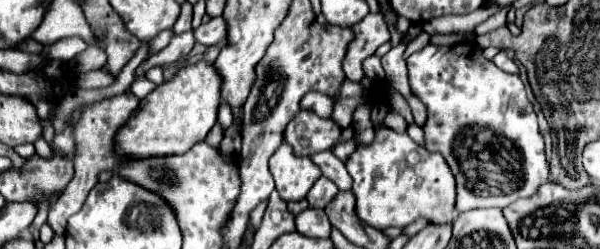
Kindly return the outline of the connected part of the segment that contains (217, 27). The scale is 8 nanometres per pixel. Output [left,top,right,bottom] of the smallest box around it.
[194,17,228,45]

